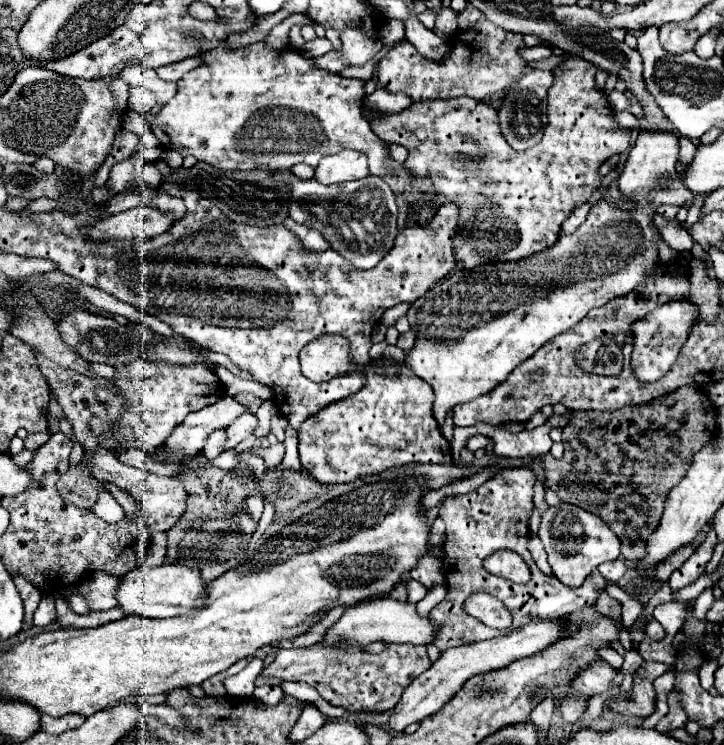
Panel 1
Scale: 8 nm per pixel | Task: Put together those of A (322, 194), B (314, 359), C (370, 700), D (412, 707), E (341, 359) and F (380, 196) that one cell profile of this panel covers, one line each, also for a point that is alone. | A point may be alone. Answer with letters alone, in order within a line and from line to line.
A F
B E
C
D

